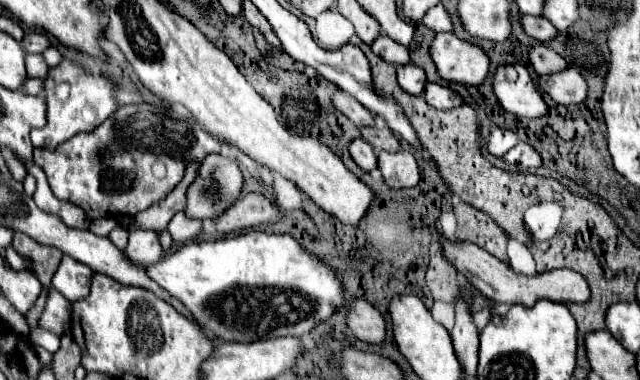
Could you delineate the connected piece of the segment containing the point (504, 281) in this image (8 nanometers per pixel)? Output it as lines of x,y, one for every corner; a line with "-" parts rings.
443,235
437,237
443,249
445,259
487,299
495,301
495,303
507,303
507,305
525,305
525,307
533,307
533,303
537,303
539,299
549,299
549,301
559,301
559,303
587,303
591,299
591,291
587,285
587,279
573,271
573,269
553,269
547,273
539,273
539,275
521,275
515,273
509,265
501,263
497,257
489,255
487,251
483,251
481,247
477,247
475,243
467,243
467,241
449,241

